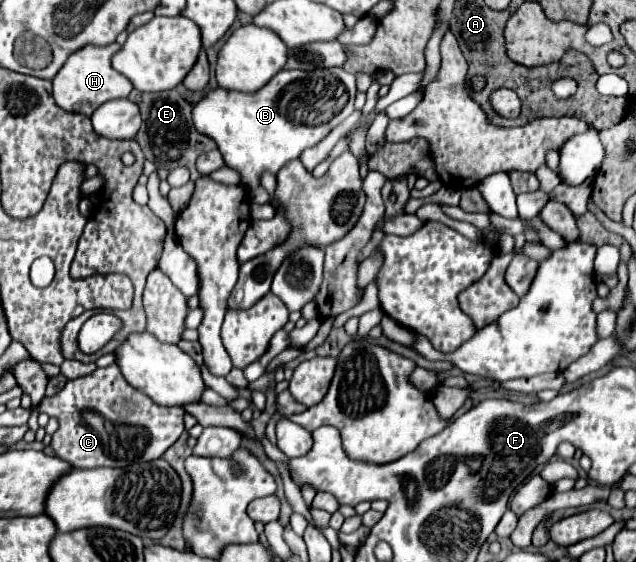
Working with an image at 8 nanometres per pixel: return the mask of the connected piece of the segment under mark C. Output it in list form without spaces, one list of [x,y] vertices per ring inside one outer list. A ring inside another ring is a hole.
[[[116,363],[106,369],[96,369],[92,375],[68,381],[58,395],[44,397],[38,409],[40,413],[48,413],[60,421],[58,431],[52,435],[50,447],[72,467],[124,467],[132,463],[148,463],[160,459],[162,453],[174,445],[184,431],[184,409],[156,405],[144,393],[132,389],[124,381]]]

